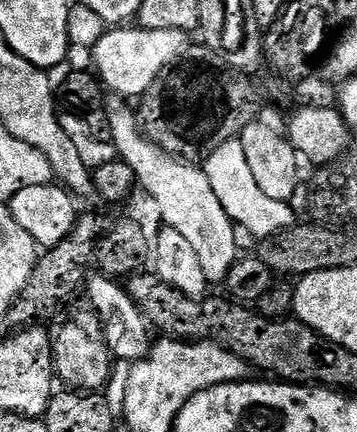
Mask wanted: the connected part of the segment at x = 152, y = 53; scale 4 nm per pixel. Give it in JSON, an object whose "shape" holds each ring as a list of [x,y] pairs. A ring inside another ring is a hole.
{"shape":[[[121,25],[116,29],[106,30],[105,35],[91,49],[93,55],[92,66],[99,76],[102,84],[114,96],[140,97],[145,90],[175,61],[184,55],[190,46],[190,36],[179,29],[142,29],[137,25]],[[113,90],[113,91],[112,91]]]}

